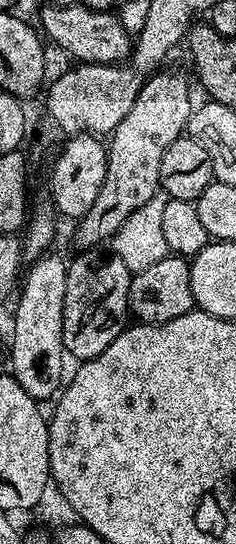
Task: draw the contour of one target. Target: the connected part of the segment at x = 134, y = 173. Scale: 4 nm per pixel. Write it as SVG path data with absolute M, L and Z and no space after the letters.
M164 72L153 73L144 82L134 107L130 107L126 119L122 119L122 123L118 123L110 135L106 145L108 166L102 191L98 191L94 207L90 207L90 211L86 211L77 224L80 226L76 229L76 241L81 250L94 249L111 242L112 236L119 231L122 223L126 223L128 216L138 211L138 207L150 203L154 194L161 192L162 155L166 155L166 147L170 147L170 143L185 136L194 108L192 89L187 79L180 73Z

